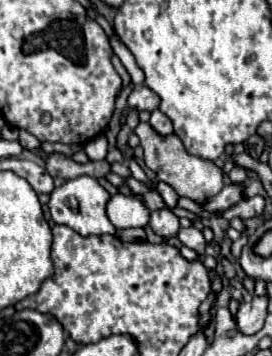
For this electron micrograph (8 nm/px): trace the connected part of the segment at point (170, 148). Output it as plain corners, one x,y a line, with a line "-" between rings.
139,122
139,126
135,128
135,134
141,140
141,148
143,148
143,154
145,154
145,166
149,170
153,170
159,180
163,180
169,186
173,186
173,190
179,196
187,196
187,198
191,198
191,200
201,204
201,200
207,200
209,196
215,196
223,188
223,172
221,172
221,168
217,168
211,160
191,156
183,148
181,140
175,134
161,136
147,122

